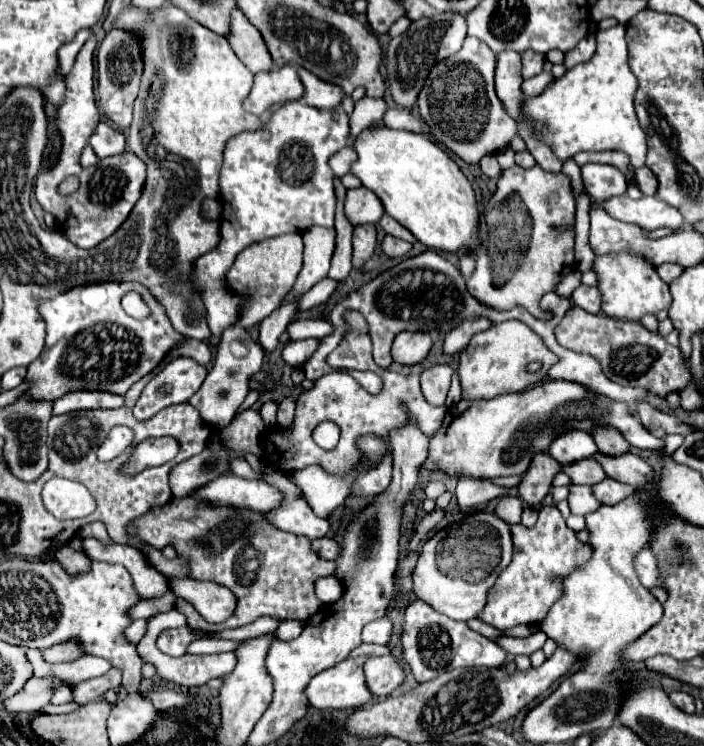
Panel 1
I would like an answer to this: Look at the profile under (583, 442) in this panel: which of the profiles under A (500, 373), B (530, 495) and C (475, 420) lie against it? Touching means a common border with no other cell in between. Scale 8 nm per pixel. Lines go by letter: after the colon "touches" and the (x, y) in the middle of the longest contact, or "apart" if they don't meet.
A: apart
B: touches (554, 459)
C: touches (567, 431)

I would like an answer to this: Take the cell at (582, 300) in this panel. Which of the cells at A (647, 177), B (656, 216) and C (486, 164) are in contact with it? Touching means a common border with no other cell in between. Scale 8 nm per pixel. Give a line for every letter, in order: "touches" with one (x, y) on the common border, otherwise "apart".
A: apart
B: apart
C: apart

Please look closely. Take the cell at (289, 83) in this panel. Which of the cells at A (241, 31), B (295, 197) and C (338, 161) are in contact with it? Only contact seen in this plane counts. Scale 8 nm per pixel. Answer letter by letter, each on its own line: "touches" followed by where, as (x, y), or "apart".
A: touches (264, 71)
B: touches (291, 101)
C: apart

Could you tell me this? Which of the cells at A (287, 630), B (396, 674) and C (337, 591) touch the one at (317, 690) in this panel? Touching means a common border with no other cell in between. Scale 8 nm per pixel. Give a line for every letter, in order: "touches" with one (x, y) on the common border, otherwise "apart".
A: apart
B: touches (366, 682)
C: apart

